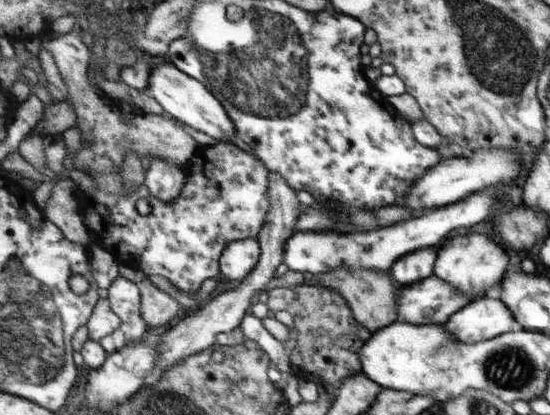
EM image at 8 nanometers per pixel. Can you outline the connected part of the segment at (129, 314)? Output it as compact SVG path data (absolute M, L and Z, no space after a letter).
M118 276L108 291L110 304L122 319L122 326L103 338L101 343L109 354L113 354L145 339L149 326L144 318L144 305L141 304L141 290L137 282Z

